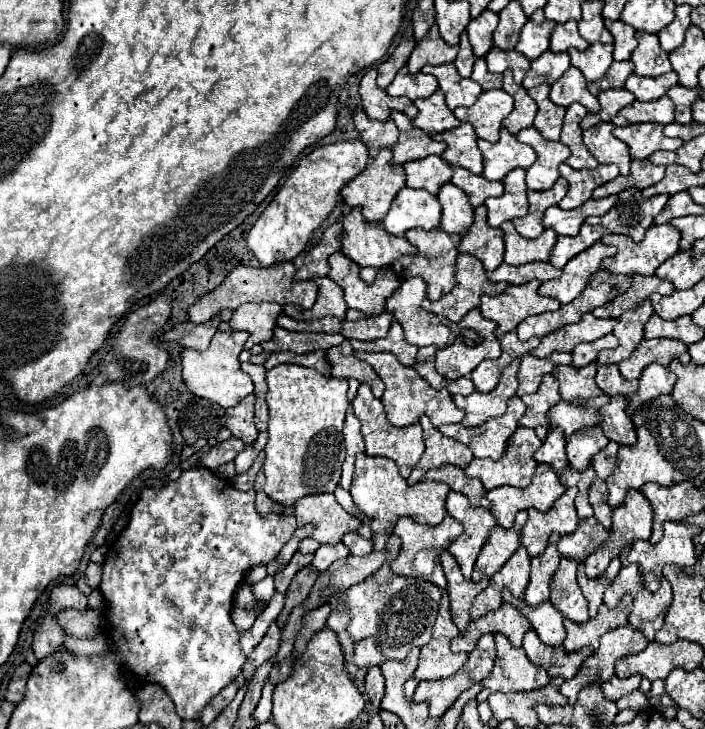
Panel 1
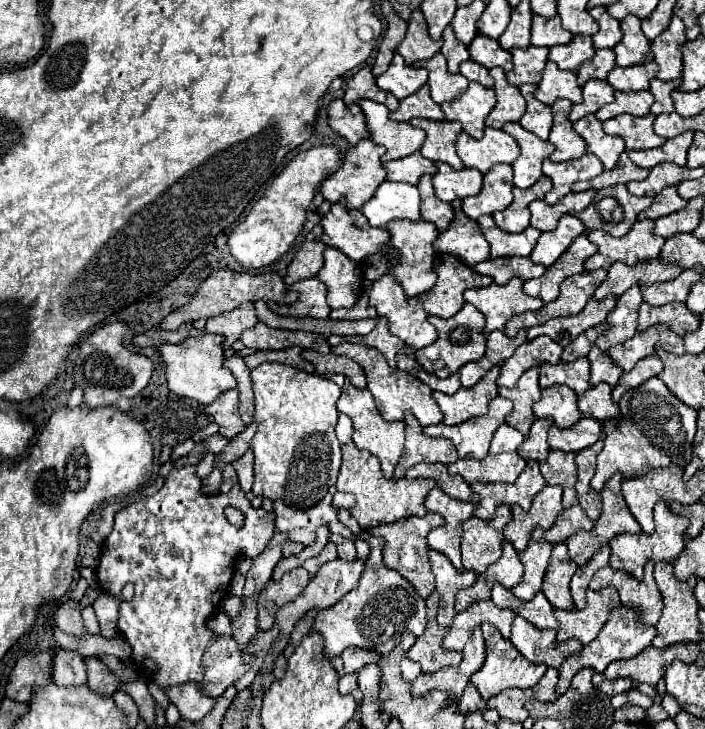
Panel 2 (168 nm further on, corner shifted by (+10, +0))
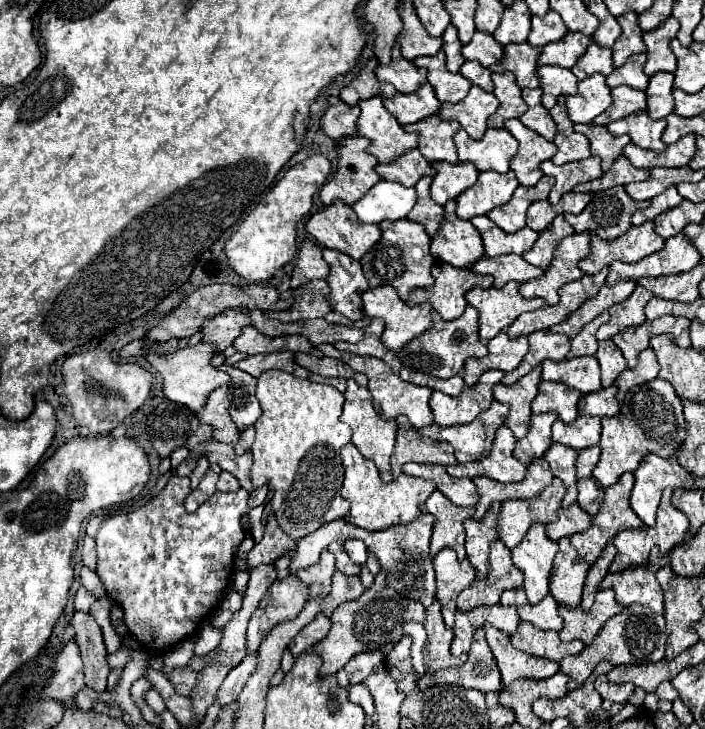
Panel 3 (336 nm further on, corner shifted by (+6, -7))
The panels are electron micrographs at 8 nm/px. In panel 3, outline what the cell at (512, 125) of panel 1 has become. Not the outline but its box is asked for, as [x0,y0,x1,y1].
[488,73,528,129]

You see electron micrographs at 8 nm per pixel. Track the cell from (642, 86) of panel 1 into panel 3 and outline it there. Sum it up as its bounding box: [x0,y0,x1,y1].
[606,55,648,91]

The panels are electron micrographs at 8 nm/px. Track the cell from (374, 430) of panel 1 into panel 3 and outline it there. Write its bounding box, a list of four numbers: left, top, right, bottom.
[340,379,396,483]

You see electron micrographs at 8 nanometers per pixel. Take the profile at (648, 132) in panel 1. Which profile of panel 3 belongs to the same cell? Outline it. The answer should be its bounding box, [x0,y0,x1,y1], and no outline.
[606,113,666,151]

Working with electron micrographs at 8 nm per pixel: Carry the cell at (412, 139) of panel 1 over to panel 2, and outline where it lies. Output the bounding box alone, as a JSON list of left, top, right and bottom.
[358,100,426,162]

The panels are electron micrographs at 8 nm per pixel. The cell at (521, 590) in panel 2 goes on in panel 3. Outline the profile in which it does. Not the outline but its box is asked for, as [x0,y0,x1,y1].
[512,525,558,605]

